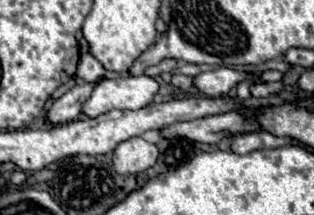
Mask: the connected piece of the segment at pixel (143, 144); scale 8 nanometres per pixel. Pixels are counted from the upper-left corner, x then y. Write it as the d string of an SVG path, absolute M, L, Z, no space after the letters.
M141 136L121 142L113 150L113 168L121 174L141 174L155 164L159 150Z

